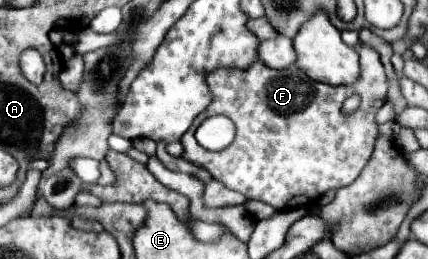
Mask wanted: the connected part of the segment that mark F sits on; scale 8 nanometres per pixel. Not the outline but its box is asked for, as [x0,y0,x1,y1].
[182,45,388,211]

